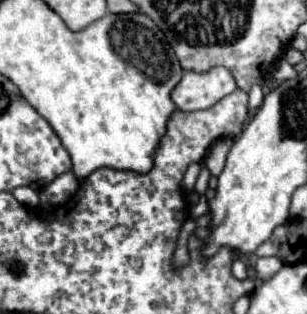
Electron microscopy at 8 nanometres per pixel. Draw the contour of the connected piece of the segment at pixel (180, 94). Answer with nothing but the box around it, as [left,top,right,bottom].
[172,67,236,111]

